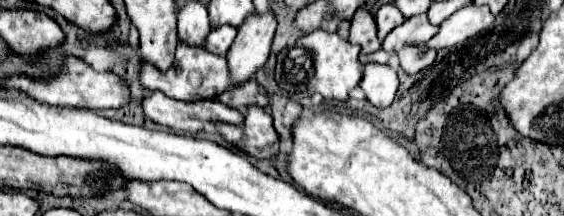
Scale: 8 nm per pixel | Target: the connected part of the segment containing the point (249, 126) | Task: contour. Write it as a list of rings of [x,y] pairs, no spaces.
[[[249,107],[245,123],[239,127],[223,123],[215,123],[215,127],[231,145],[255,159],[273,159],[279,153],[279,135],[273,119],[261,107]]]

